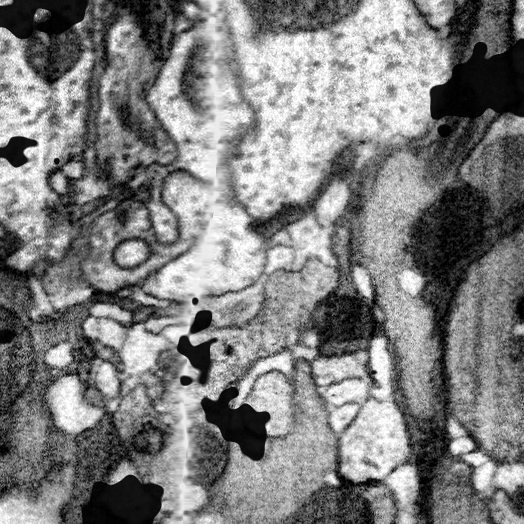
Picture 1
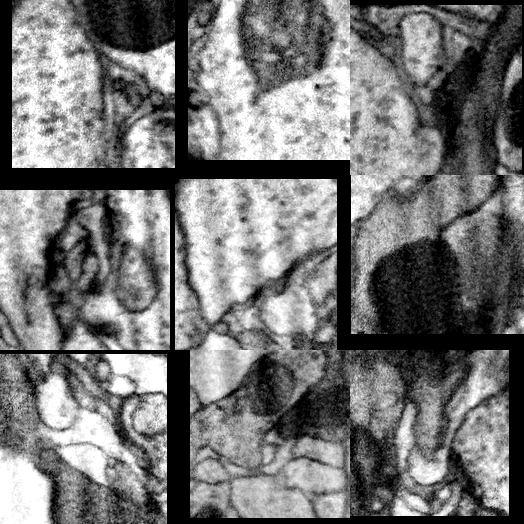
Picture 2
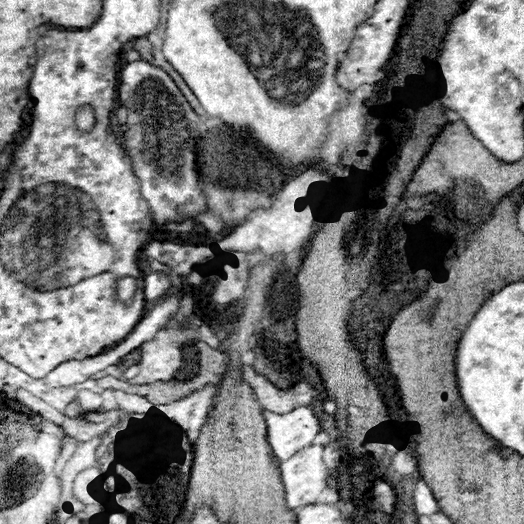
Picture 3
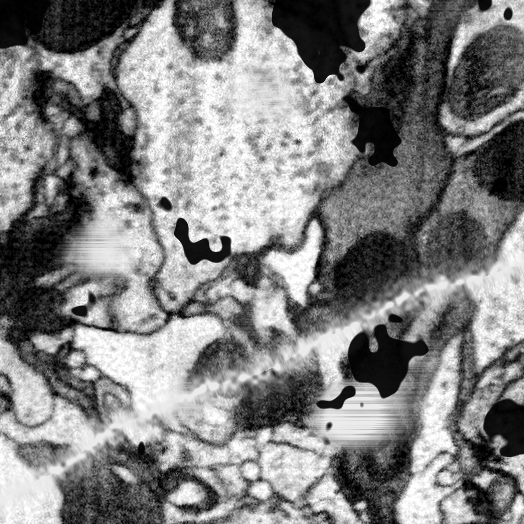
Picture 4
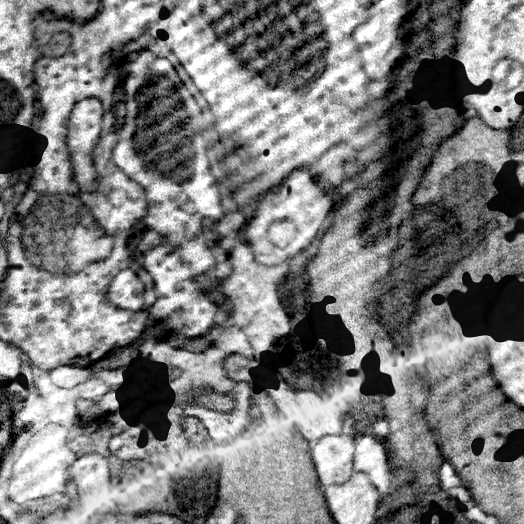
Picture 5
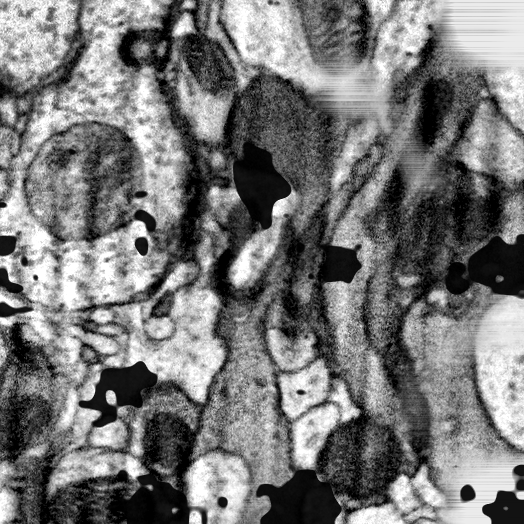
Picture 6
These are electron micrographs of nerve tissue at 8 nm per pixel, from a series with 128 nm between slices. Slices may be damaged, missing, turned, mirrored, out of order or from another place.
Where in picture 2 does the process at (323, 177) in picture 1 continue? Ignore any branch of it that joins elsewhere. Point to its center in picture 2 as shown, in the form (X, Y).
(322, 116)

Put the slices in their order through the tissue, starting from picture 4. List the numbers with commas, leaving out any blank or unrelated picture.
4, 2, 1, 5, 3, 6

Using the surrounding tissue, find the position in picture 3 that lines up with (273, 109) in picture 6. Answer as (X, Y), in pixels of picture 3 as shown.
(229, 144)

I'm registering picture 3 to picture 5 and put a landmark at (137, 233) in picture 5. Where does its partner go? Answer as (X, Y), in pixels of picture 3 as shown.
(129, 239)

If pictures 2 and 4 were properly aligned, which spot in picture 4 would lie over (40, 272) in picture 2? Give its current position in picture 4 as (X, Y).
(4, 254)

